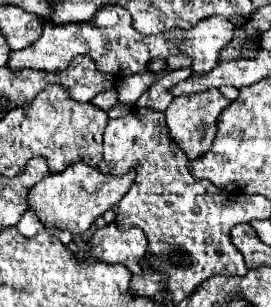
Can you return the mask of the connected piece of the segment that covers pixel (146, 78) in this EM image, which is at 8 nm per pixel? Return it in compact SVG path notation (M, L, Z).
M148 72L145 74L124 76L115 87L118 94L118 100L125 104L134 105L141 94L143 94L151 84L162 79L165 74L167 74L167 72L161 72L159 74Z

